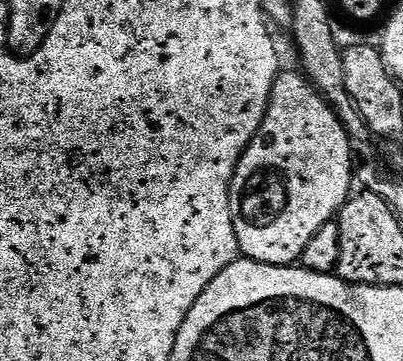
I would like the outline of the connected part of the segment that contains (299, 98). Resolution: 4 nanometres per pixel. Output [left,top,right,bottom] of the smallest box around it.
[230,72,356,266]

